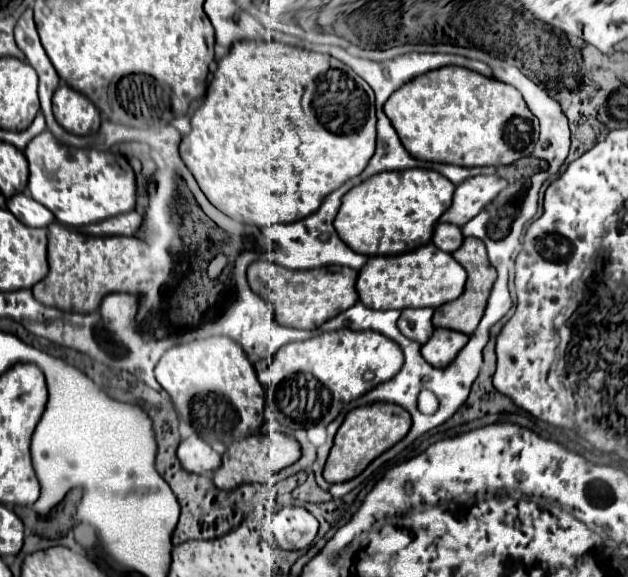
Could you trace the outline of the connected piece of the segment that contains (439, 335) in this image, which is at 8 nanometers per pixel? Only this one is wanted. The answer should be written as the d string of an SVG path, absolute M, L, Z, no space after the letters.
M436 328L432 338L422 346L422 356L434 368L446 368L466 346L468 336L448 328Z

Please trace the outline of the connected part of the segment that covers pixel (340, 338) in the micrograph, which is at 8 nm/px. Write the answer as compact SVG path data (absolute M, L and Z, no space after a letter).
M342 328L336 332L318 334L304 342L292 342L292 344L282 346L282 350L278 350L278 354L274 356L272 364L264 370L262 382L266 386L268 404L274 410L274 418L282 426L288 426L288 428L310 428L314 424L328 426L338 416L342 404L390 380L394 374L398 374L402 364L404 364L404 356L402 356L400 346L394 340L386 338L380 332L372 332L372 330L354 332L354 330Z

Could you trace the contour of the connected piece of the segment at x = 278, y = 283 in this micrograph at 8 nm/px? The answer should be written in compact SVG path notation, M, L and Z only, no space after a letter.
M256 260L248 266L248 284L260 294L268 306L274 310L276 320L282 326L316 330L326 320L338 316L358 302L358 294L354 290L358 272L352 268L322 268L322 270L298 270L290 272L282 266L276 266L268 260Z

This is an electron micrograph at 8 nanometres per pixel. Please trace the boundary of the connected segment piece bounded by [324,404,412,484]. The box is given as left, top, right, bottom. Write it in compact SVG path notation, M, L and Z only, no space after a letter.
M366 404L350 410L342 422L342 426L336 432L334 446L330 450L330 456L326 460L324 478L330 484L346 482L358 476L374 458L378 458L384 450L392 448L396 442L400 442L406 432L410 430L412 420L410 414L400 410L396 404Z

